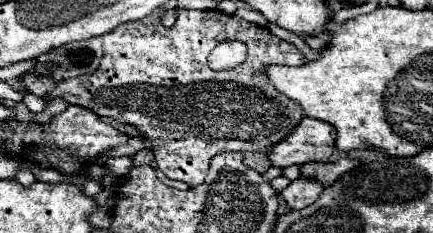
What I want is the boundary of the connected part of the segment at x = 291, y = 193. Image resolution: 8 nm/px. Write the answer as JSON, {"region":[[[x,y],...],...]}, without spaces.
{"region":[[[297,178],[281,194],[291,210],[303,210],[319,198],[321,190],[323,190],[323,186],[319,182],[309,182],[305,178]]]}

